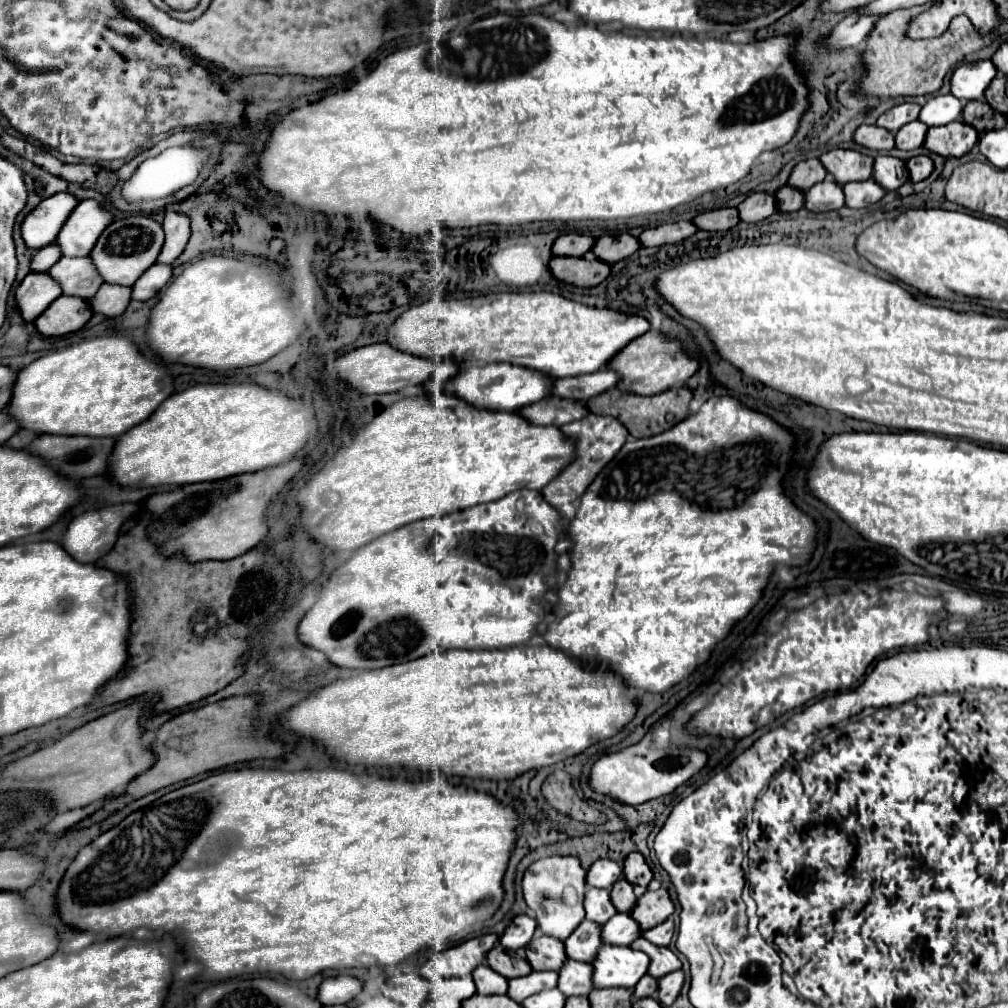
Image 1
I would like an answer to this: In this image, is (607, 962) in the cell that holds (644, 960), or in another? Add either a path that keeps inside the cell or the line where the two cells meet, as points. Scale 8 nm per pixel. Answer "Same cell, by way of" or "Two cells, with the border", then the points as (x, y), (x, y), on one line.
Same cell, by way of (633, 963), (624, 968), (608, 963)

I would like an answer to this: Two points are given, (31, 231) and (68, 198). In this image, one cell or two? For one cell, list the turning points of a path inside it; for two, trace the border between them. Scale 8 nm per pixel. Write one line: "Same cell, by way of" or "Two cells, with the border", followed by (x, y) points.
Same cell, by way of (51, 218)

